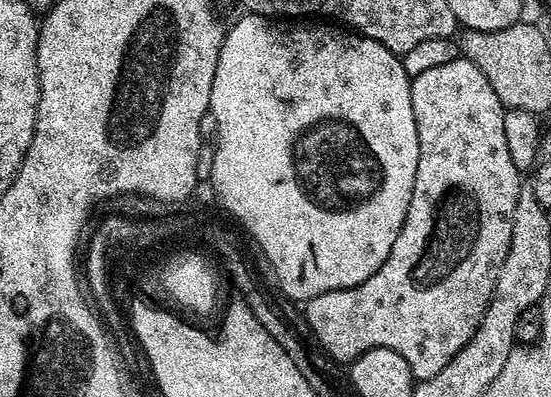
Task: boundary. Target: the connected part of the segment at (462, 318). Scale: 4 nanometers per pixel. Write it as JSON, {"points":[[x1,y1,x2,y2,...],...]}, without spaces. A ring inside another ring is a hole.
{"points":[[462,56,450,60,450,64,441,64,438,68,429,68,427,72,422,72,422,76,412,79,412,91,410,100,414,104,414,120,418,128,418,172,414,176,414,192,410,196,410,208,406,212,406,220,398,232,398,240,394,240,394,248,390,248,390,256,362,284,354,288,345,290,335,290,326,292,322,296,314,296,303,307,304,318,308,321,308,326,312,329,314,337,320,341,320,346,336,362,350,364,360,354,365,354,374,348,390,348,398,352,410,364,410,372,413,379,423,380,438,376,462,348,474,336,482,316,486,312,486,304,490,304,490,296,494,296,494,284,498,284,498,272,502,272,502,260,506,260,506,252,510,252,510,232,514,228,514,208,518,208,518,196,522,185,522,171,516,167,514,160,510,160,510,152,506,149,506,131,502,128,502,116,506,107,498,100,494,88,490,88,490,80,470,64]]}

